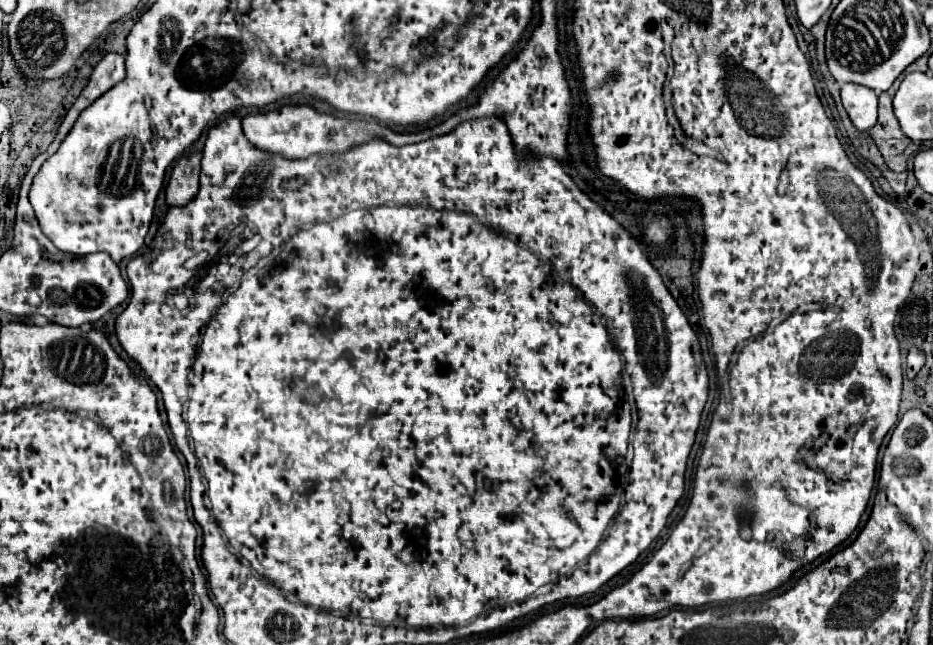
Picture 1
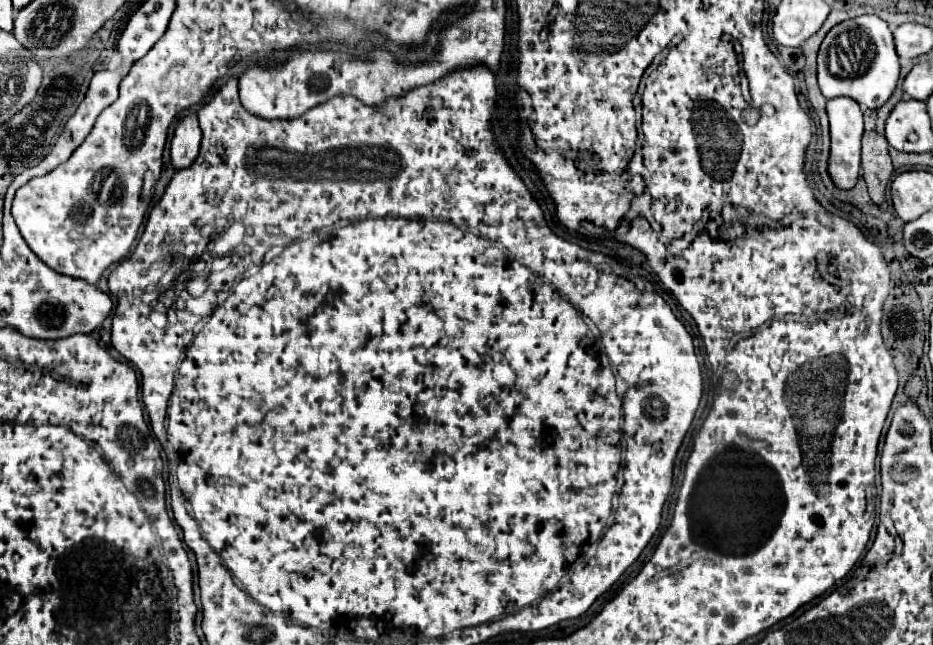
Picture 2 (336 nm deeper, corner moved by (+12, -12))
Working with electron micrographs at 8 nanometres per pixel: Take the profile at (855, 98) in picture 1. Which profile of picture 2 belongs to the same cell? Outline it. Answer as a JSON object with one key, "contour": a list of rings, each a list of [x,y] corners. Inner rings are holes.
{"contour":[[[834,98],[826,104],[826,108],[828,108],[826,112],[830,118],[830,136],[832,136],[828,172],[834,184],[838,184],[840,188],[852,188],[860,174],[860,142],[862,142],[862,132],[864,132],[862,110],[850,98]]]}

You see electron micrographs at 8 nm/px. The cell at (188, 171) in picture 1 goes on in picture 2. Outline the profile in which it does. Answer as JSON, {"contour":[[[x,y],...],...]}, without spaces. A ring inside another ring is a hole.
{"contour":[[[194,114],[186,116],[176,126],[172,146],[170,146],[174,170],[192,166],[192,162],[198,158],[198,152],[200,152],[200,140],[202,140],[202,134],[200,134],[200,126],[198,126],[198,118]]]}

